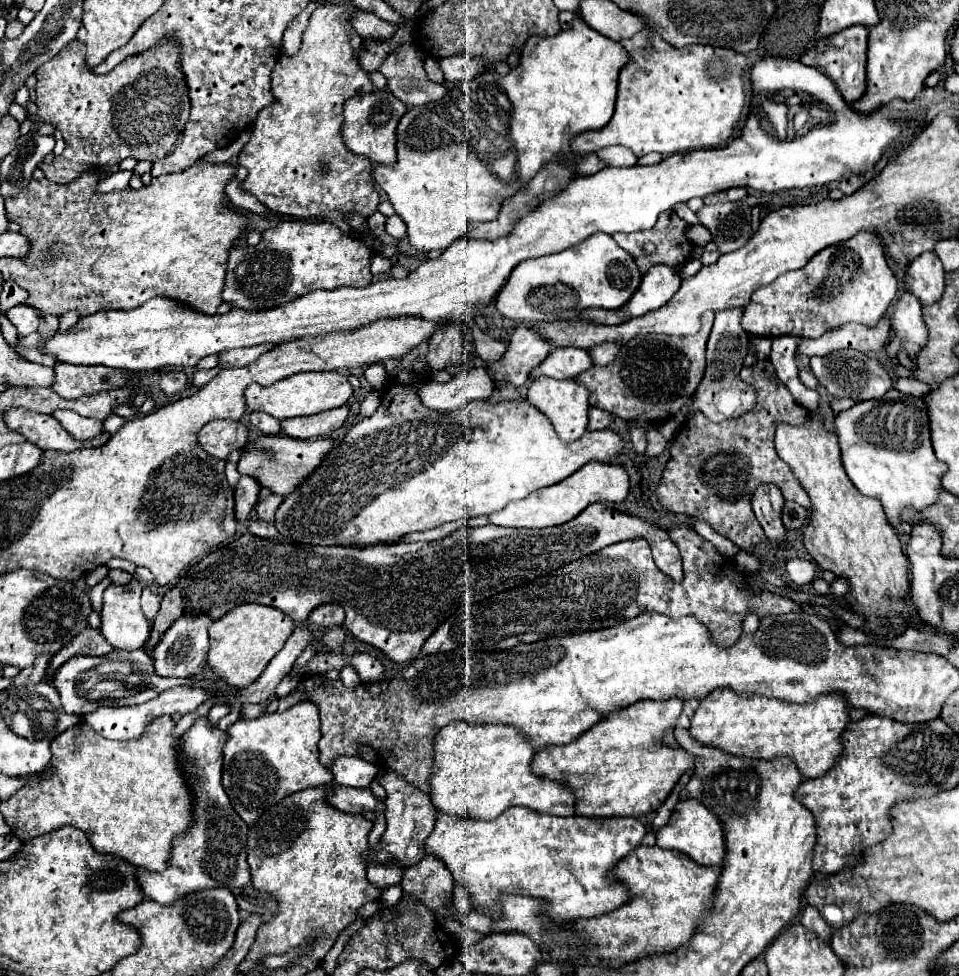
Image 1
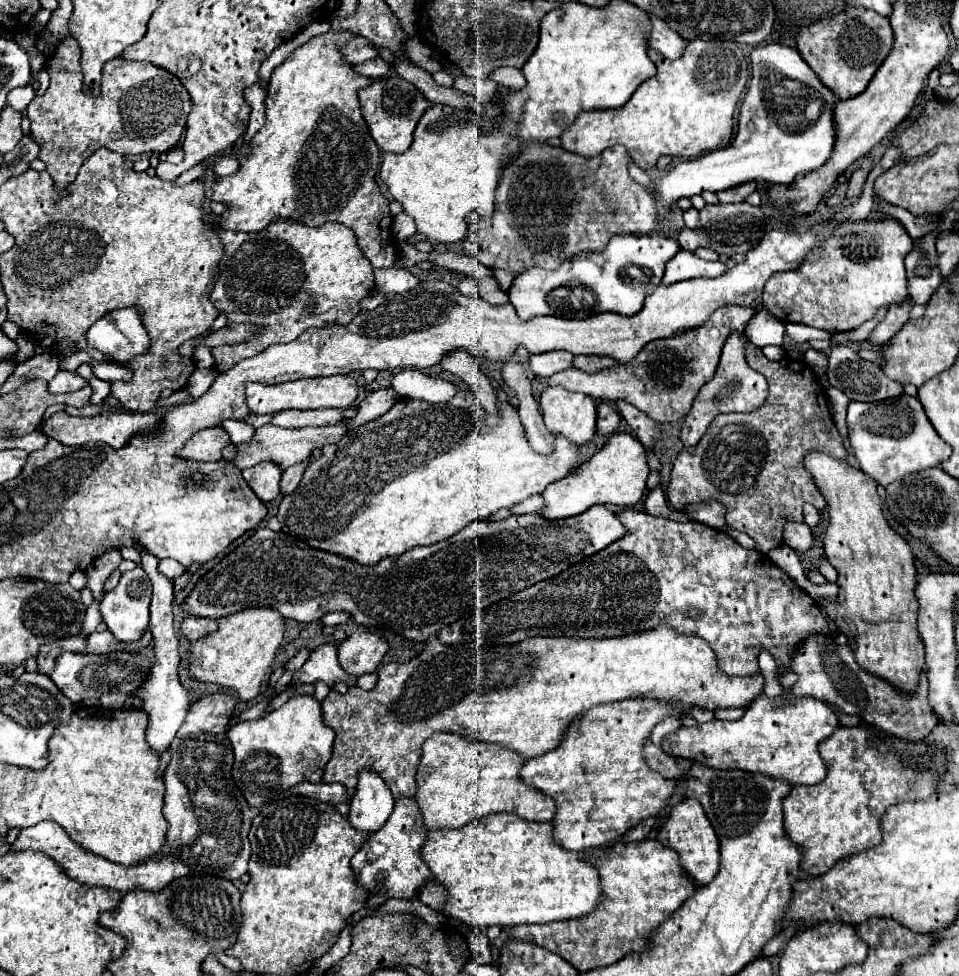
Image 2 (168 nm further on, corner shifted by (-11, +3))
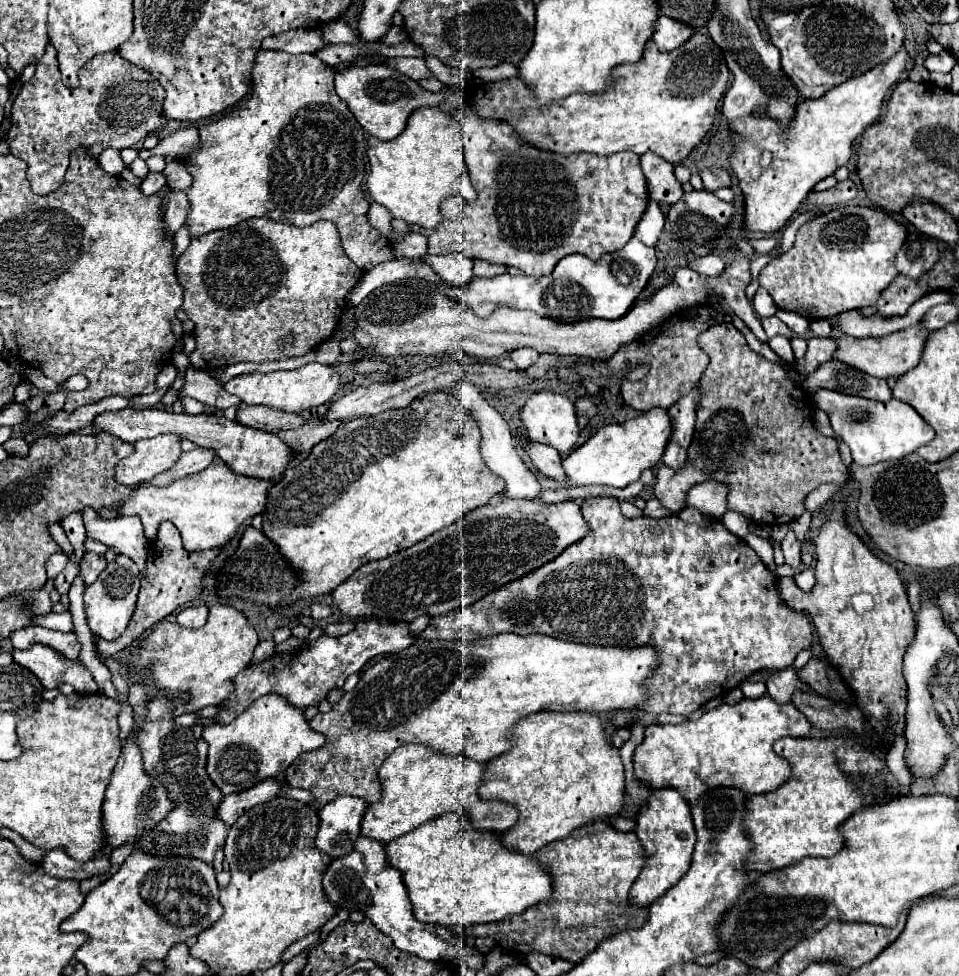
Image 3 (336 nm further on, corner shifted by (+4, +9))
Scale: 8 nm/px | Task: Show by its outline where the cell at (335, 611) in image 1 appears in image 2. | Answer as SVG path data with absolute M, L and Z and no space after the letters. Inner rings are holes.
M329 612L329 614L325 614L325 616L321 618L321 622L327 624L327 626L341 626L341 624L345 624L349 618L351 618L351 616L349 616L347 612Z

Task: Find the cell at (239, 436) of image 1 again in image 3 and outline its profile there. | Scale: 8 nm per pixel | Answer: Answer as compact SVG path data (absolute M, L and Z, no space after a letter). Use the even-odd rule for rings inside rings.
M164 434L136 442L134 454L116 466L116 480L120 484L134 486L152 480L164 470L170 470L176 464L176 458L182 454L180 444L182 438L176 438L176 434Z

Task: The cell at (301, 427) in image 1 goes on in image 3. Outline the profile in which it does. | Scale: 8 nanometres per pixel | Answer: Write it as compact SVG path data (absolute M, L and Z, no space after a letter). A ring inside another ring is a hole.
M242 406L238 410L240 424L252 426L264 432L278 432L278 430L290 430L296 426L302 426L306 422L304 416L298 412L284 412L284 410L274 410L272 406Z

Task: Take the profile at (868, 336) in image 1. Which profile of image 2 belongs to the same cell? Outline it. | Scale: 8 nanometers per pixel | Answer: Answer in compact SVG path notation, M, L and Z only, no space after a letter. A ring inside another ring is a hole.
M905 300L901 304L891 304L887 316L877 324L877 328L871 332L869 336L869 342L875 344L875 346L883 346L887 340L891 340L901 328L903 324L909 320L909 312L911 312L911 306L913 306L913 300Z

